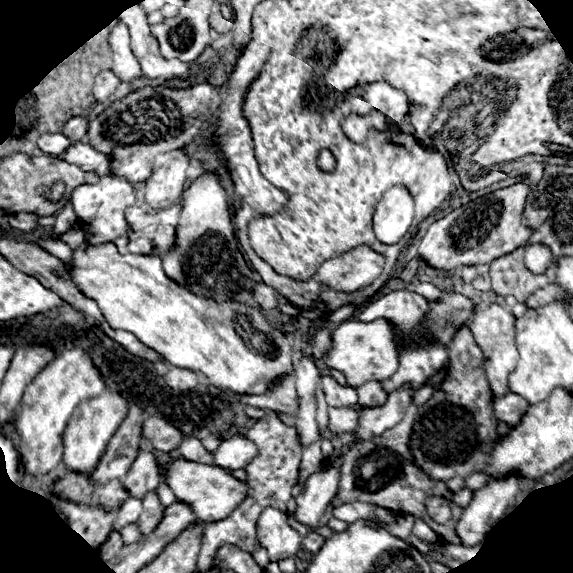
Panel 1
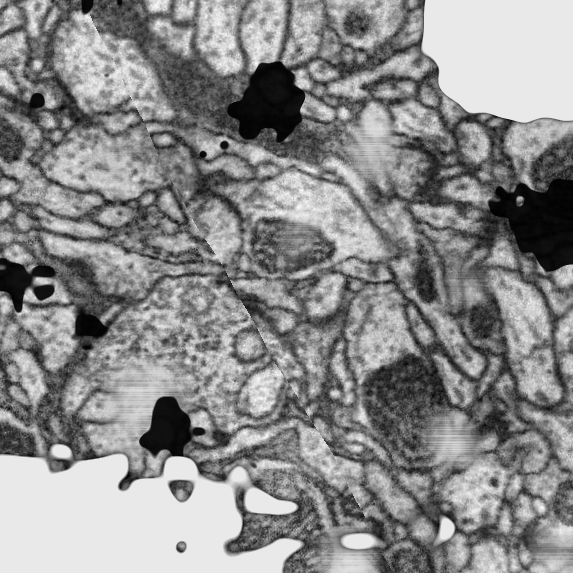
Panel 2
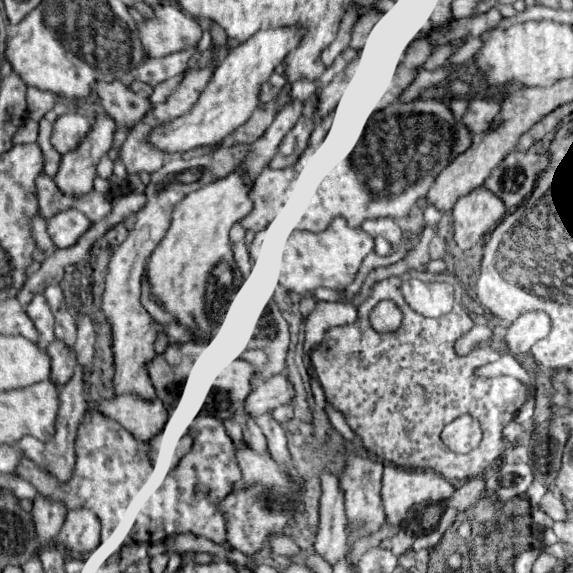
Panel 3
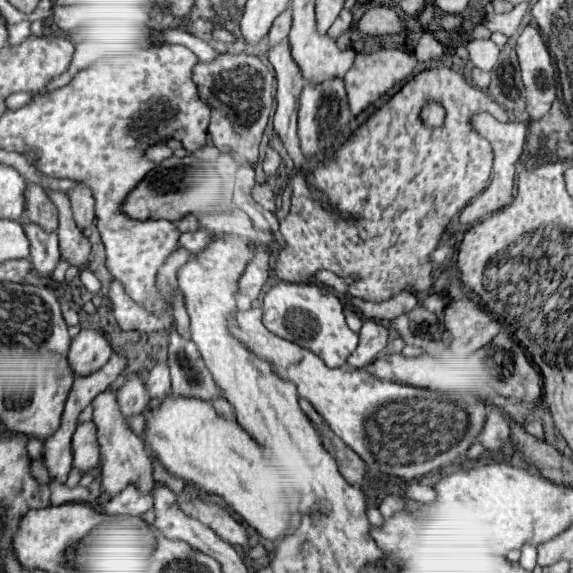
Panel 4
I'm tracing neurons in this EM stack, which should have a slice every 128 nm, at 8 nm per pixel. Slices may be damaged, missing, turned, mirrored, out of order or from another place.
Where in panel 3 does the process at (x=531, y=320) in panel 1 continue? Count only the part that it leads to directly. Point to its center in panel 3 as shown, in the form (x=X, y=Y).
(x=481, y=112)

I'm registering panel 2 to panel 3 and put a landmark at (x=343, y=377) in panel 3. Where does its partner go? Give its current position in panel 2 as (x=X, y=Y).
(x=196, y=297)

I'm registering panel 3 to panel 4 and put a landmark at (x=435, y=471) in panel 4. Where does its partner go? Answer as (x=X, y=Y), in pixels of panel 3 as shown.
(x=437, y=100)

